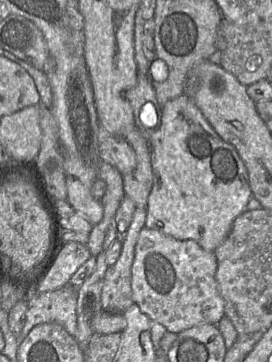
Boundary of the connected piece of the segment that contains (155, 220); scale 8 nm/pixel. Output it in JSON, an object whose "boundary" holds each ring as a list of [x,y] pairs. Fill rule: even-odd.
{"boundary":[[[186,93],[161,107],[161,119],[149,141],[153,186],[146,206],[145,226],[177,240],[194,240],[213,252],[231,231],[234,220],[244,211],[252,196],[248,172],[236,148],[224,141]]]}

